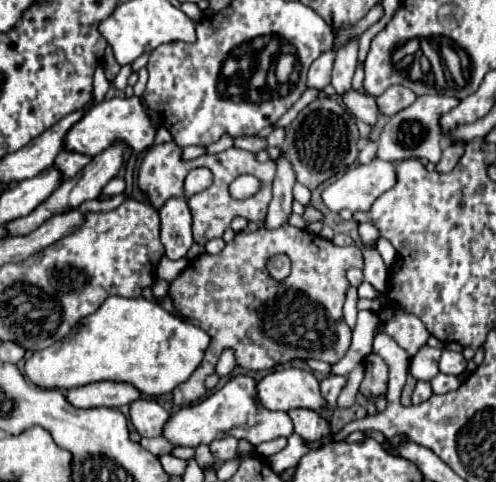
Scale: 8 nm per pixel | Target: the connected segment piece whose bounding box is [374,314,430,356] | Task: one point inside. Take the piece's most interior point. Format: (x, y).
(408, 330)

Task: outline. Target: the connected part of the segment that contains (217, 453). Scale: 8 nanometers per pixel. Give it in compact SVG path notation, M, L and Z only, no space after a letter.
M226 436L226 438L220 438L220 440L212 440L212 444L210 444L210 452L212 452L216 462L232 460L236 456L236 448L238 448L238 440L232 438L232 436Z

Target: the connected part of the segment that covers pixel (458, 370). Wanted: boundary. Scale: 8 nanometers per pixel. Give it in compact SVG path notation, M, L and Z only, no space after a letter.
M448 348L442 350L442 356L440 356L440 372L442 374L454 374L454 376L460 376L464 370L466 370L466 360L460 352L452 352Z

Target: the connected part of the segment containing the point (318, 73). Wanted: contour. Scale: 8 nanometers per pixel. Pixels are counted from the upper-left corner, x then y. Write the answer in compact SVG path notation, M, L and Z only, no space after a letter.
M328 50L320 58L316 58L308 70L308 88L314 90L324 90L330 84L330 72L334 64L334 52Z

